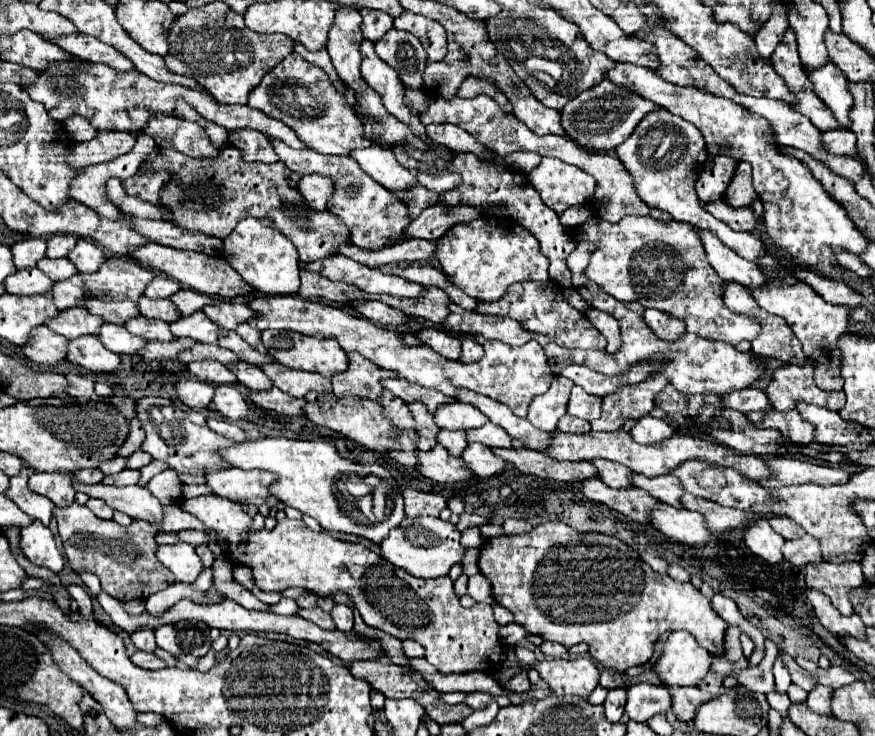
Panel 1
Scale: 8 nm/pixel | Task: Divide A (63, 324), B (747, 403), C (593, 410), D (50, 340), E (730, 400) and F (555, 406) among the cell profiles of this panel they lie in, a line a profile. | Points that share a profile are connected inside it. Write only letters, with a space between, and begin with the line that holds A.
A
B E
C
D
F

